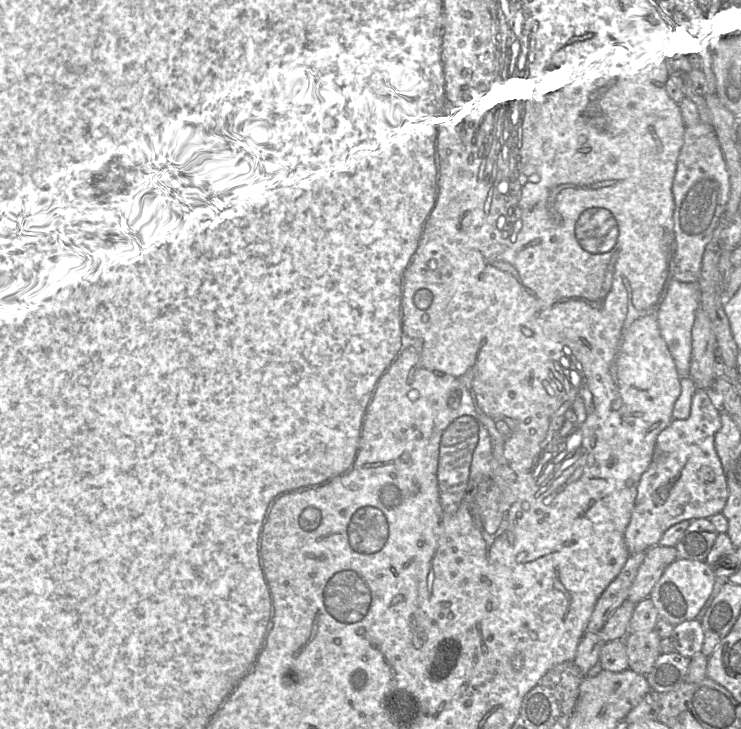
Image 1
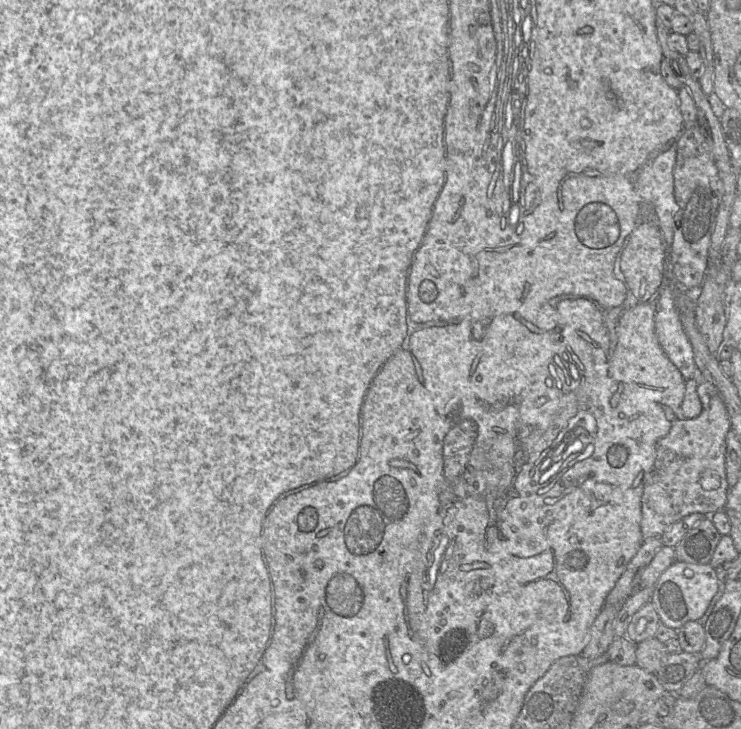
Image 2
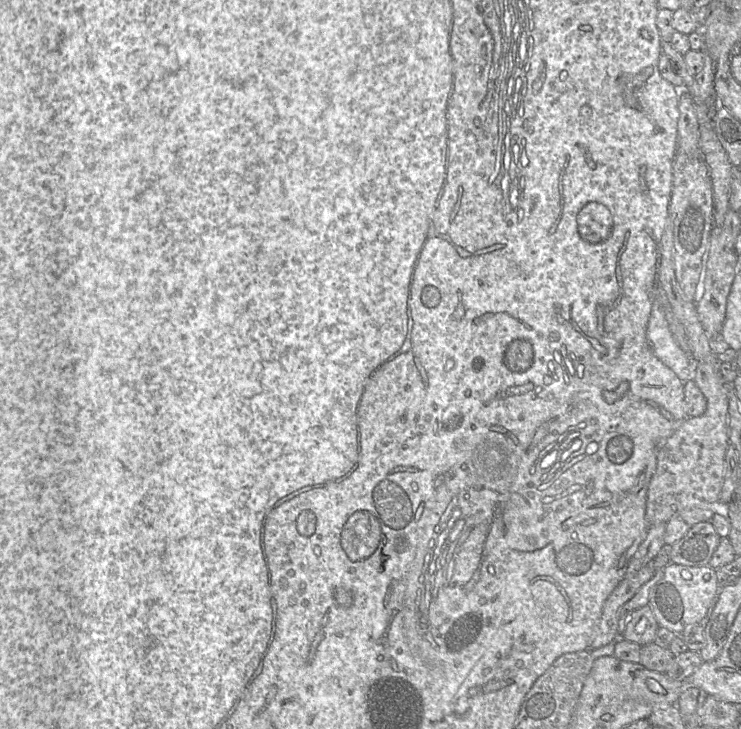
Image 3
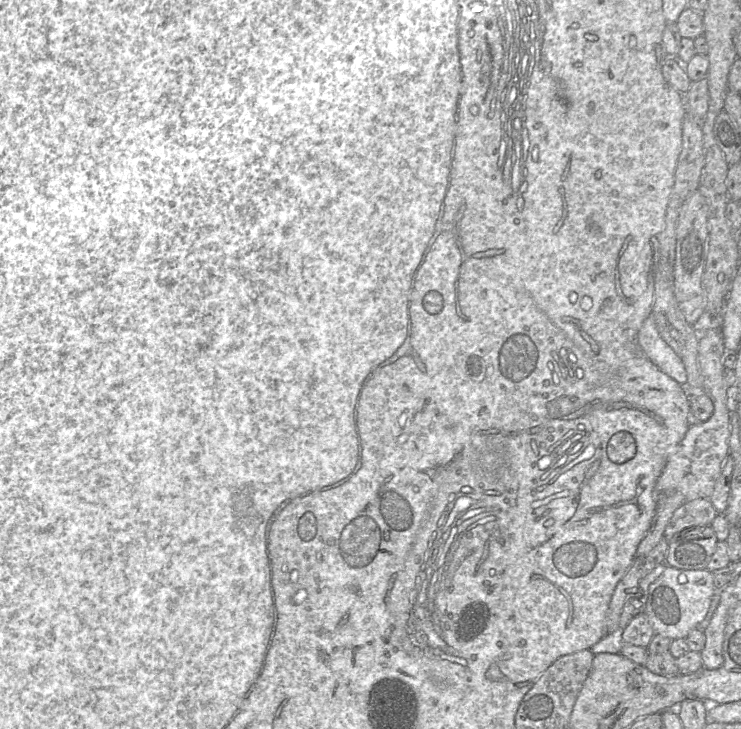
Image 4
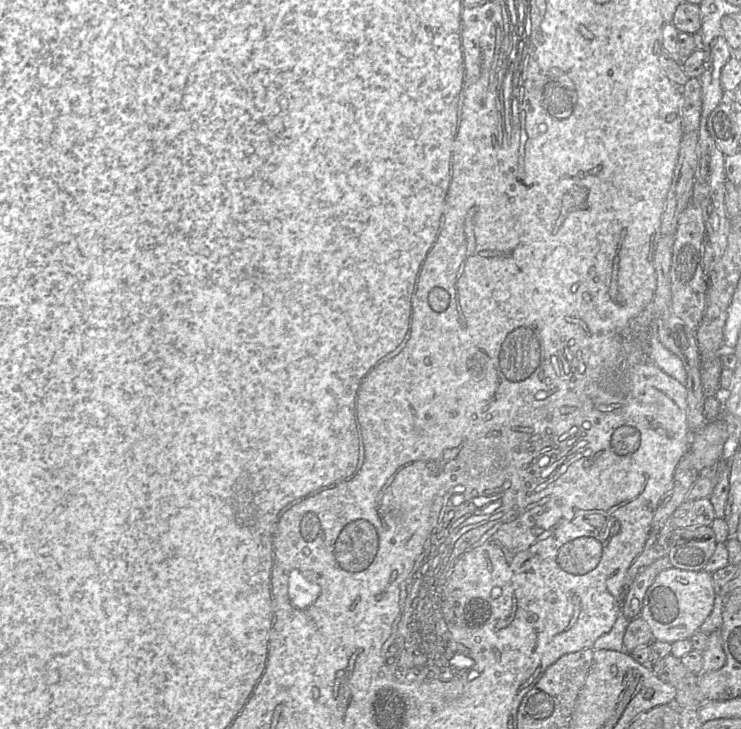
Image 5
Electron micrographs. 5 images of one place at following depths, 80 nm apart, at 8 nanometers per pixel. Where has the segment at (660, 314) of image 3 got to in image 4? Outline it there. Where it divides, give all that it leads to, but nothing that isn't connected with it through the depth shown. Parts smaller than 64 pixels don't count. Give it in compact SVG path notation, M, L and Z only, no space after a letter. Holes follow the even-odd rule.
M652 312L639 330L638 342L645 355L663 373L679 384L686 385L687 373L683 362L660 337Z

